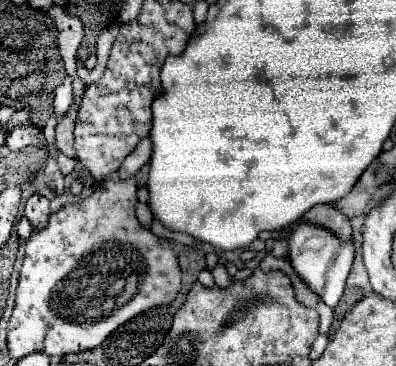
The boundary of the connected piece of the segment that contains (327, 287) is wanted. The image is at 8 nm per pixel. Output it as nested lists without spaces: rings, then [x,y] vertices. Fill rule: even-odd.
[[[298,223],[292,231],[292,235],[288,237],[288,245],[290,245],[290,261],[292,261],[294,269],[298,271],[298,275],[308,283],[308,287],[314,293],[318,293],[322,297],[322,301],[330,309],[334,309],[344,293],[346,277],[348,277],[350,267],[352,267],[352,259],[354,259],[352,241],[344,243],[322,227]]]

